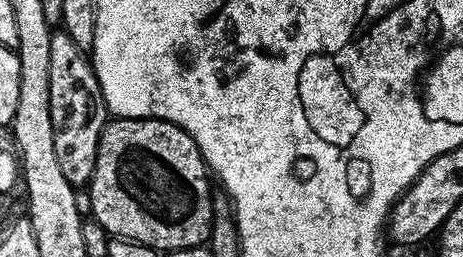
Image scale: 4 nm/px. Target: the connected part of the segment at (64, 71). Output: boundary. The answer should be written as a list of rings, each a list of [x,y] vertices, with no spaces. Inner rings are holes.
[[[63,29],[53,30],[50,37],[50,125],[54,125],[54,154],[58,156],[58,165],[62,174],[70,185],[77,189],[87,188],[92,181],[94,165],[96,164],[96,146],[100,140],[100,134],[104,124],[109,122],[110,112],[104,104],[102,89],[98,85],[96,68],[89,56]]]

